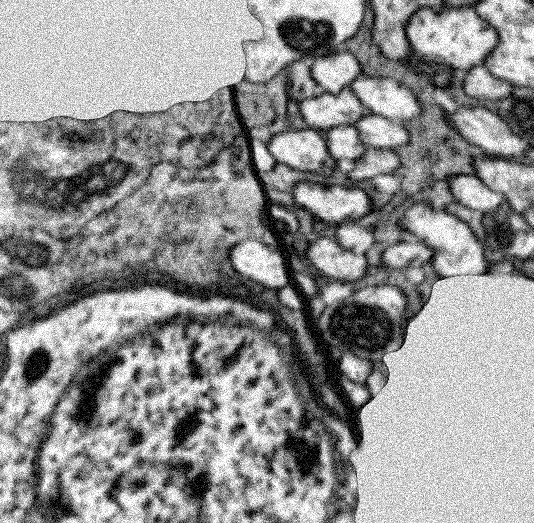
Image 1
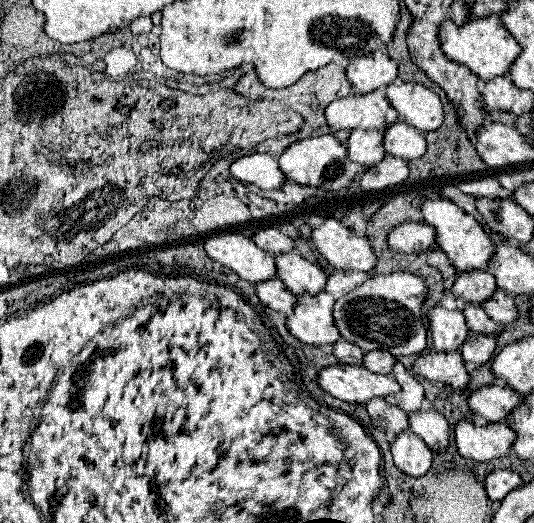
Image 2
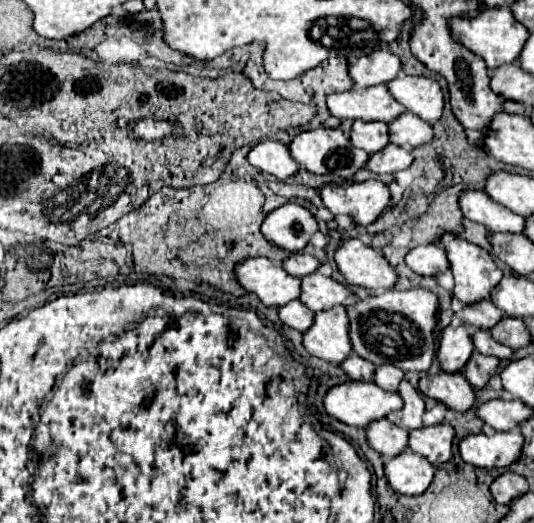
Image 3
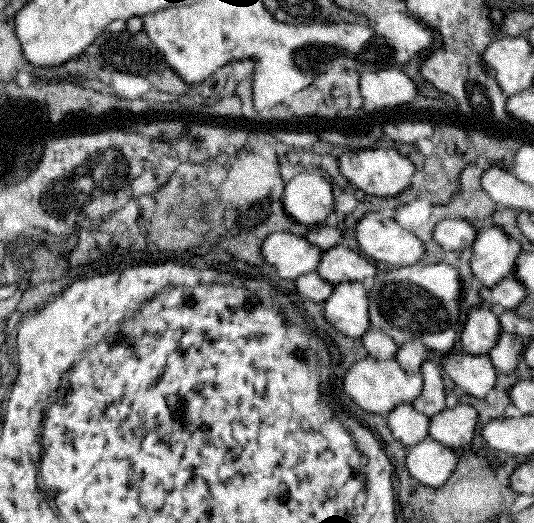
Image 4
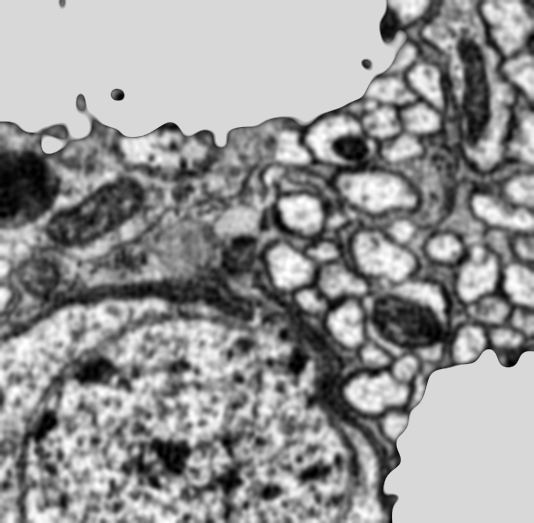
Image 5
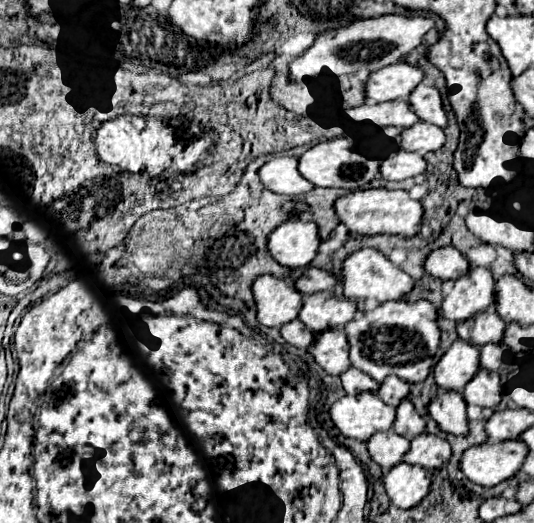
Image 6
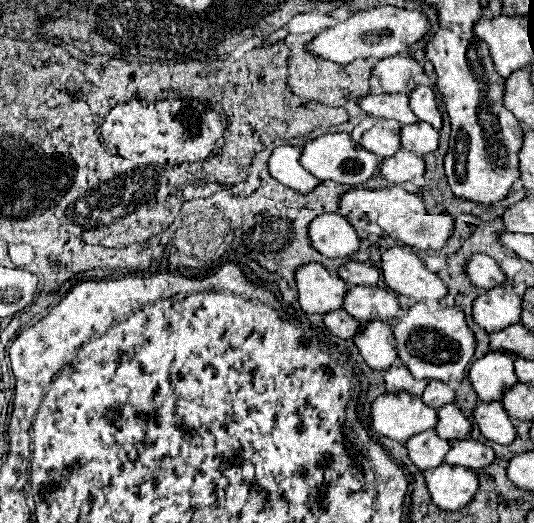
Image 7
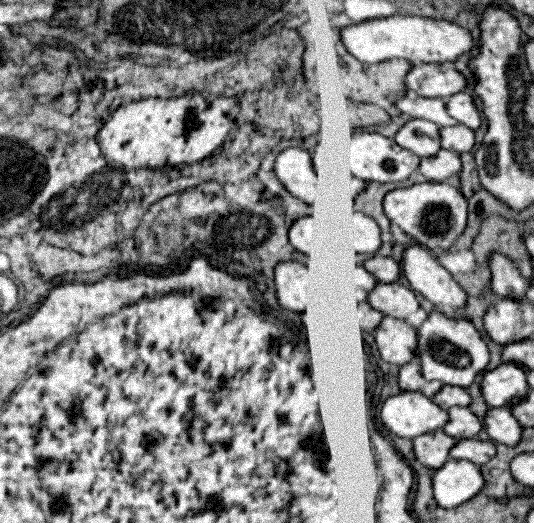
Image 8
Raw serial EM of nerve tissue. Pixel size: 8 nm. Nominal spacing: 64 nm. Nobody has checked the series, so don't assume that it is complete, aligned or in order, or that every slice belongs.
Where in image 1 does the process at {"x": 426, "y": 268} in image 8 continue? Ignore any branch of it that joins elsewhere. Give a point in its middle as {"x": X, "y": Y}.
{"x": 340, "y": 265}

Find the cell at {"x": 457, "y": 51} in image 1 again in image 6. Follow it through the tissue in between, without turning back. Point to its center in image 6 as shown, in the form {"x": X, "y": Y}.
{"x": 527, "y": 42}

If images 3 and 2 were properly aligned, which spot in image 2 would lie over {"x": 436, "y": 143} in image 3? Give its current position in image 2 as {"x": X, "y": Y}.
{"x": 437, "y": 157}

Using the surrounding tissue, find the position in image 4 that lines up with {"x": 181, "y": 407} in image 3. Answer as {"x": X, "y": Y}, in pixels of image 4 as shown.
{"x": 191, "y": 384}

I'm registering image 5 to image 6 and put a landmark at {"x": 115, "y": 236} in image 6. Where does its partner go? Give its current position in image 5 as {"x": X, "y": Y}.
{"x": 142, "y": 236}

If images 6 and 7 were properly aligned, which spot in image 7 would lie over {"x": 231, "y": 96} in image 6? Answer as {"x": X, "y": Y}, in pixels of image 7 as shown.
{"x": 227, "y": 78}

